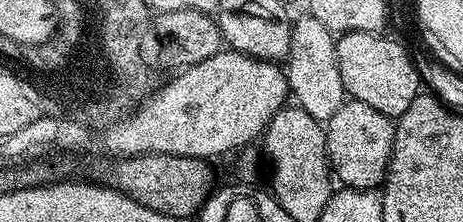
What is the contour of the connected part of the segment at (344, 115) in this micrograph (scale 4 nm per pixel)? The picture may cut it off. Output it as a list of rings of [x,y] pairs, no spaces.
[[[346,100],[338,111],[325,123],[326,152],[330,155],[330,164],[343,187],[351,190],[368,190],[377,187],[383,181],[390,164],[390,153],[394,143],[395,123],[388,116],[376,112],[376,108],[368,108],[368,104]]]

